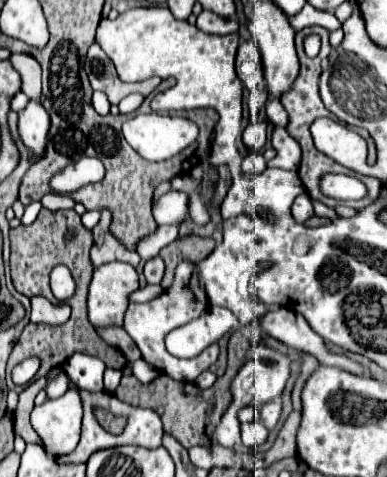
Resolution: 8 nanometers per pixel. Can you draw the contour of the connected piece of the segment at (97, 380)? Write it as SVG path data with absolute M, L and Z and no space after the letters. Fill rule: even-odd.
M72 354L68 362L62 366L70 380L84 390L90 392L102 392L102 372L104 372L104 362L100 362L96 356L86 356L86 354Z

